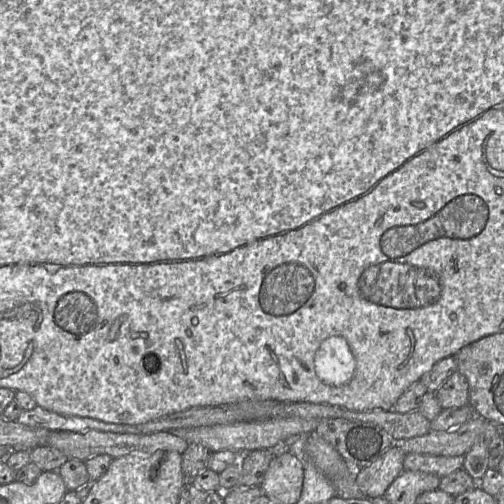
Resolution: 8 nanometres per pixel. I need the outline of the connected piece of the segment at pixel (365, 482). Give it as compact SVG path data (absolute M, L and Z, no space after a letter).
M393 444L370 466L356 474L356 483L367 499L384 496L391 483L404 471L406 453Z

